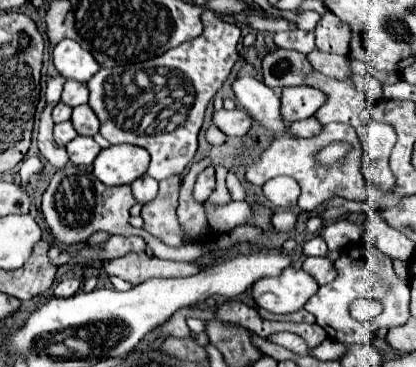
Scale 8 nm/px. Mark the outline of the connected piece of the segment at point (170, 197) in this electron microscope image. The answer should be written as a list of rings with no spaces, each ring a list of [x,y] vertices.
[[[179,175],[159,181],[157,197],[153,201],[149,201],[141,211],[141,217],[145,221],[143,229],[171,247],[191,243],[191,239],[187,239],[183,235],[183,231],[177,223],[177,215],[175,215],[179,185],[181,185]]]

